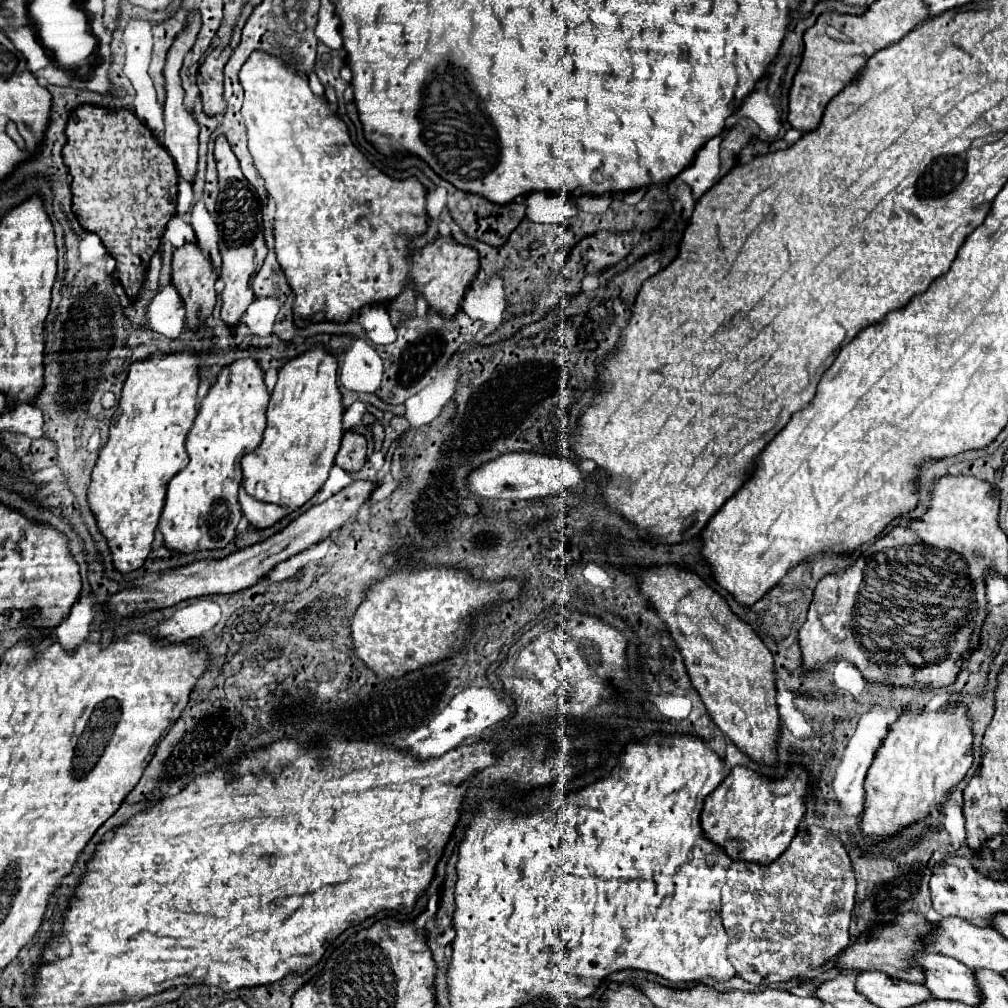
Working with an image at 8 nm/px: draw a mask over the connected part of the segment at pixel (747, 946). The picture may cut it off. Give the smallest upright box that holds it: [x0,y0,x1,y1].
[720,827,856,987]

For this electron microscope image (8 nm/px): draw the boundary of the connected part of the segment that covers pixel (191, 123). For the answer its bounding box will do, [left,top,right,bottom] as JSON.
[162,13,200,183]

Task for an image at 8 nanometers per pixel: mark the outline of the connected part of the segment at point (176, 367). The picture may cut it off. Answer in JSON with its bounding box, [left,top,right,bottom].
[88,351,198,573]

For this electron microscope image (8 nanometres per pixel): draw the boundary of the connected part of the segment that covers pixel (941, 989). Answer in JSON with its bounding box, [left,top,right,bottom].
[916,951,982,1007]

